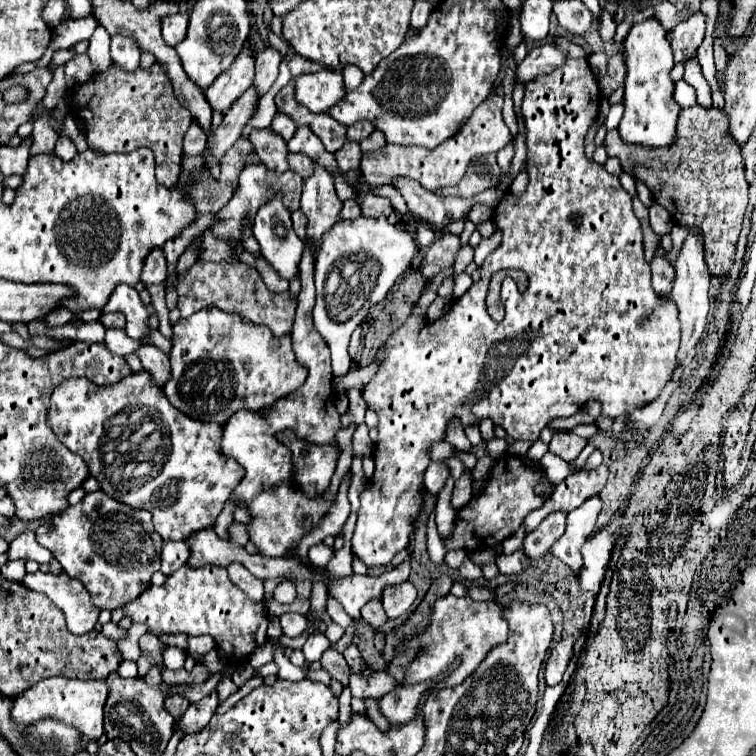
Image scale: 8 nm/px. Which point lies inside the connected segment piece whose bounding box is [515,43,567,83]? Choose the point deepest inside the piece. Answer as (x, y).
(543, 59)

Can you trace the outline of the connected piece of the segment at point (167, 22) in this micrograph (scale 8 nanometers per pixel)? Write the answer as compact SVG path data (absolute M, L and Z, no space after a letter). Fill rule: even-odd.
M181 7L181 11L177 15L169 15L161 19L161 33L165 43L169 45L177 45L181 39L185 39L185 31L187 31L187 23L189 23L189 13L187 7Z

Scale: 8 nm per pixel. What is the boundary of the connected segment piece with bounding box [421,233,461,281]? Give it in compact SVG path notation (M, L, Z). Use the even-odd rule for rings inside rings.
M447 233L447 235L443 235L441 239L437 239L437 241L429 247L429 251L427 251L427 255L425 255L423 263L421 263L421 273L423 273L423 277L429 281L429 279L433 279L437 273L441 273L443 269L451 267L459 249L461 249L461 237L459 237L459 235Z

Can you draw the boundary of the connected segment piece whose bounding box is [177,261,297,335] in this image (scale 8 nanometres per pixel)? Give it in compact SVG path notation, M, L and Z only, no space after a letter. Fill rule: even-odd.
M241 261L233 263L233 267L225 267L225 263L195 263L183 277L179 277L177 291L177 309L181 311L181 317L189 317L203 307L217 305L225 311L237 311L253 323L265 323L273 335L289 333L289 327L293 325L293 307L297 307L297 299L293 299L289 293L271 293L259 271Z

